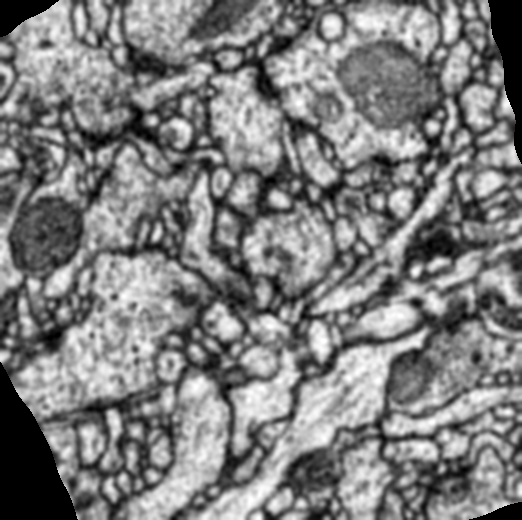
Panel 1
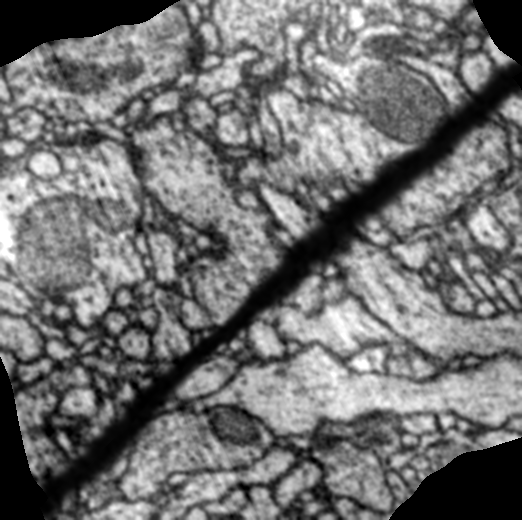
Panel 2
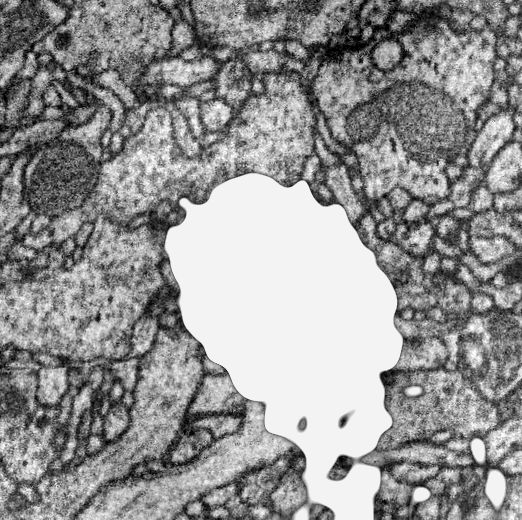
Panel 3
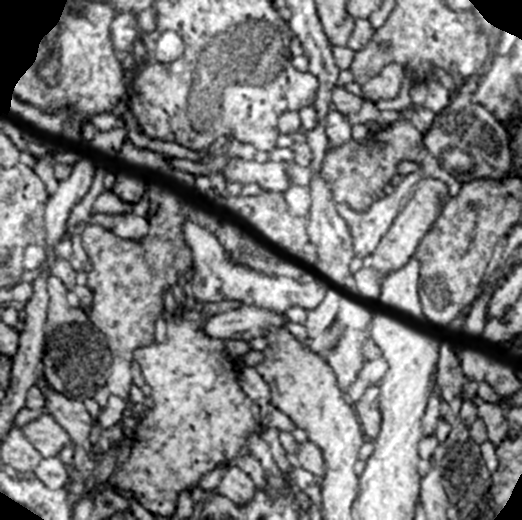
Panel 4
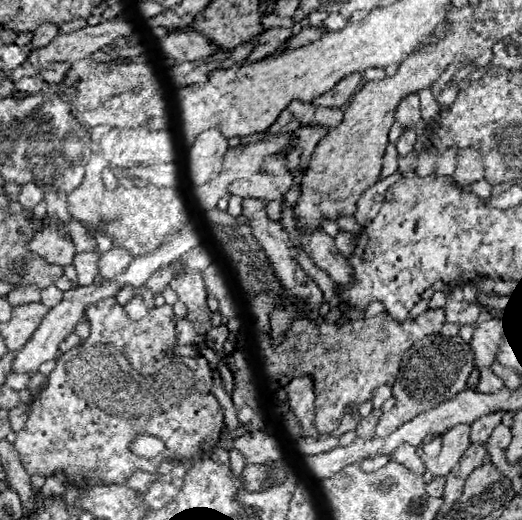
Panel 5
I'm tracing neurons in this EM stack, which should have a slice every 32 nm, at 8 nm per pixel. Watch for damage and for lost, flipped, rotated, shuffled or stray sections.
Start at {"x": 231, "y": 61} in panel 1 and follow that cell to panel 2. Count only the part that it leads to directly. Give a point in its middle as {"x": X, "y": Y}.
{"x": 135, "y": 107}

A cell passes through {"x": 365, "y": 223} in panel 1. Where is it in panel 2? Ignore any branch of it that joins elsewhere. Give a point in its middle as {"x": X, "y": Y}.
{"x": 171, "y": 335}

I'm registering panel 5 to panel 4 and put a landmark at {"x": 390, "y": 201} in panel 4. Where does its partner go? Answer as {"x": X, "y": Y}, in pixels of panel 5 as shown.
{"x": 152, "y": 176}

